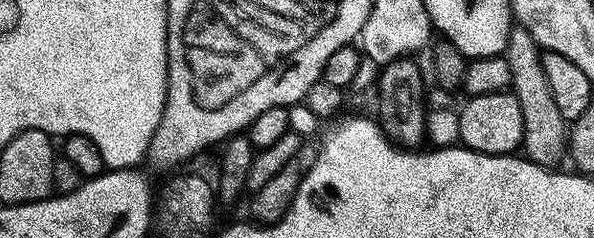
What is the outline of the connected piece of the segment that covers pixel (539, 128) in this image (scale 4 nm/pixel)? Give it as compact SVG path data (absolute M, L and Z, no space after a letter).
M522 28L512 29L507 37L505 57L509 60L510 93L515 95L517 104L521 104L521 120L523 121L522 153L527 161L539 166L555 168L565 158L565 147L569 142L569 126L557 112L557 104L553 100L553 92L549 88L549 80L545 80L545 70L541 59L541 48Z

